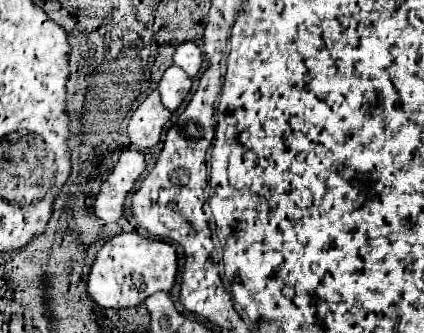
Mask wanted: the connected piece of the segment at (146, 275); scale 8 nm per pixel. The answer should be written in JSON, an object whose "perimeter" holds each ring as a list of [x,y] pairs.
{"perimeter":[[[120,233],[100,247],[96,261],[90,269],[86,291],[94,303],[110,309],[134,307],[148,295],[170,291],[178,269],[176,251],[170,243],[160,239],[142,237],[140,233]]]}

